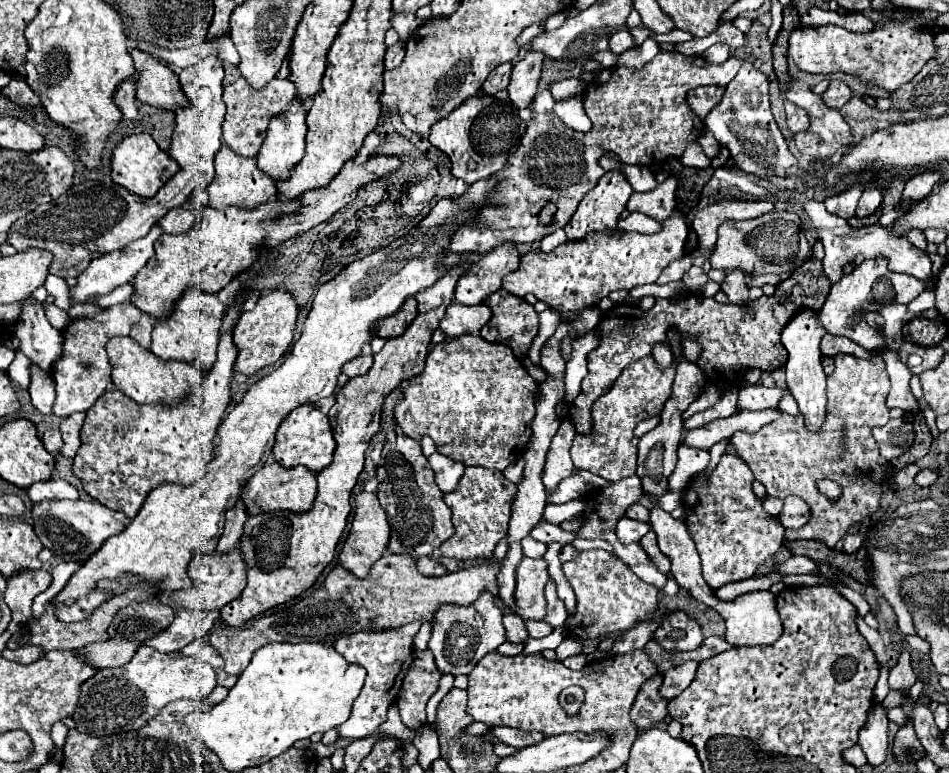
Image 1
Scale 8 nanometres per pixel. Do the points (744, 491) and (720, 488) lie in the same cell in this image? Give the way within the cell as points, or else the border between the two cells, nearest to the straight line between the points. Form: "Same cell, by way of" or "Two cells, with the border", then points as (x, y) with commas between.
Same cell, by way of (730, 493)

